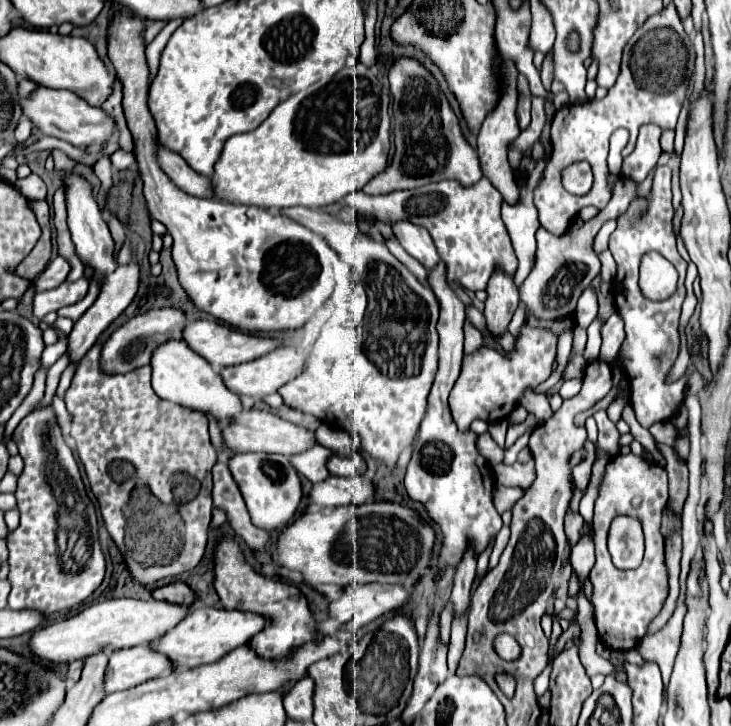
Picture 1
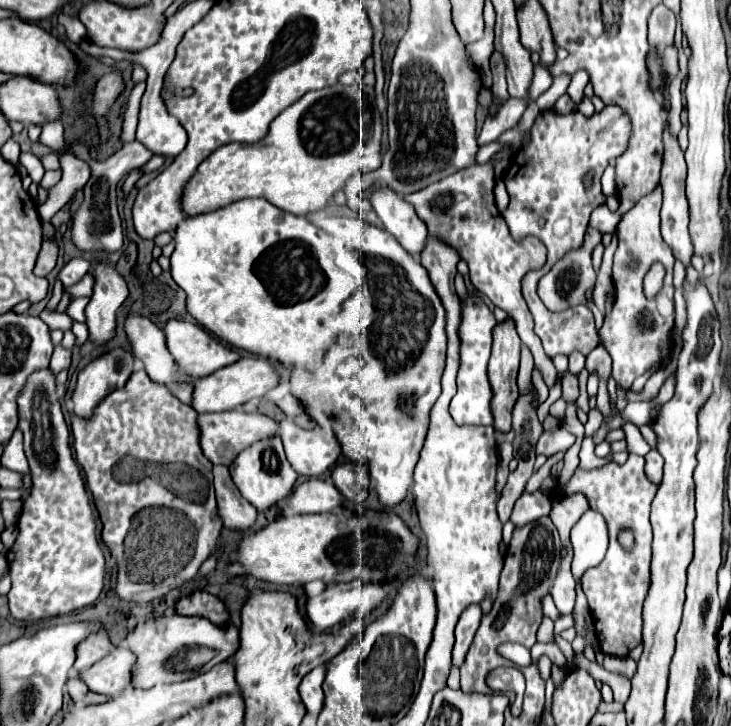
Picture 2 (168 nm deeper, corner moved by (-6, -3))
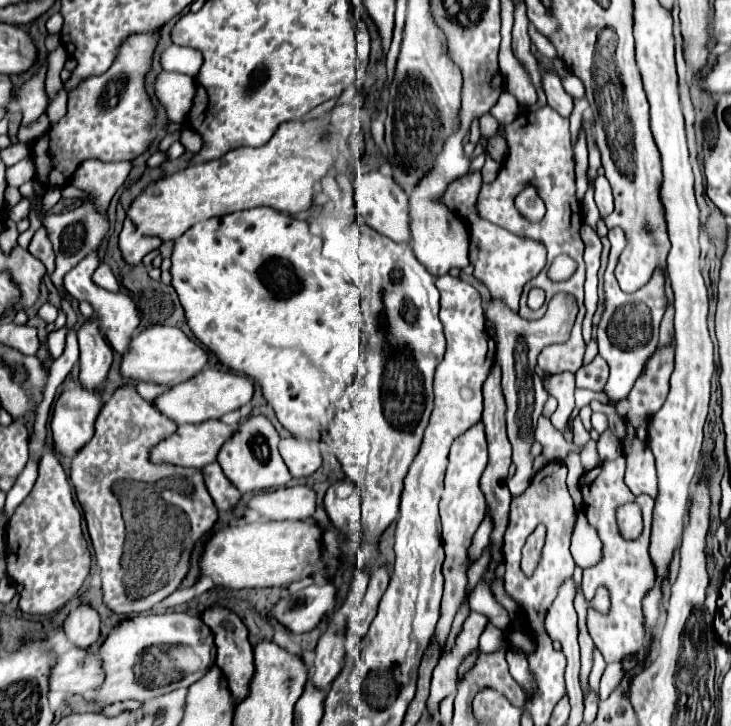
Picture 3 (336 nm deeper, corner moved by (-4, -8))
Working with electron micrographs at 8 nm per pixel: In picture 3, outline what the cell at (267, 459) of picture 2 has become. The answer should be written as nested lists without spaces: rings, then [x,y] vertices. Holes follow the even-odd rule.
[[[262,414],[248,416],[234,432],[234,438],[226,440],[226,444],[218,452],[216,460],[218,460],[224,476],[240,492],[260,492],[260,490],[268,490],[272,486],[286,486],[292,476],[290,476],[284,460],[278,454],[278,442],[280,442],[280,436],[266,416],[262,416]]]

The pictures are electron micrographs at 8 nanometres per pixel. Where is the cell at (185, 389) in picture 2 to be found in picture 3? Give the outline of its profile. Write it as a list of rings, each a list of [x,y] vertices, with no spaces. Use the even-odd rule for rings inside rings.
[[[150,326],[130,340],[130,348],[126,350],[126,354],[122,354],[120,360],[120,376],[139,382],[136,385],[137,392],[145,400],[152,402],[154,398],[168,390],[168,387],[163,386],[174,386],[178,382],[192,378],[206,366],[206,362],[208,362],[206,352],[190,338],[186,338],[186,334],[180,328]]]

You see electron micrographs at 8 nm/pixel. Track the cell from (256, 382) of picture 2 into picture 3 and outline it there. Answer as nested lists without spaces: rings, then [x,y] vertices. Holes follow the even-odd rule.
[[[206,368],[198,372],[194,378],[180,382],[172,388],[168,388],[164,394],[152,400],[154,408],[166,418],[170,418],[176,424],[200,424],[206,420],[222,418],[226,412],[238,410],[240,406],[248,404],[254,394],[254,382],[248,376],[232,374],[230,370],[220,370],[220,368]]]

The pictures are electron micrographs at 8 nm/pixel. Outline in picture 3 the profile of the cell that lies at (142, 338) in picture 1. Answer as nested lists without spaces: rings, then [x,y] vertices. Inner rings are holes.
[[[76,388],[60,394],[50,420],[52,446],[60,456],[72,458],[94,436],[94,422],[100,408],[102,392]]]

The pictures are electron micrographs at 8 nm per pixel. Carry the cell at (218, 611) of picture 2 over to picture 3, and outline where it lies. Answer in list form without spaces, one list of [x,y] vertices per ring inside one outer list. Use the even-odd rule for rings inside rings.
[[[208,608],[202,614],[202,620],[206,622],[206,626],[214,632],[214,636],[218,636],[218,656],[216,656],[216,664],[222,668],[226,680],[228,680],[228,688],[232,692],[234,702],[242,702],[248,696],[248,688],[250,688],[250,680],[254,676],[254,656],[252,656],[252,646],[248,642],[248,630],[242,624],[242,620],[226,610],[226,608]]]

